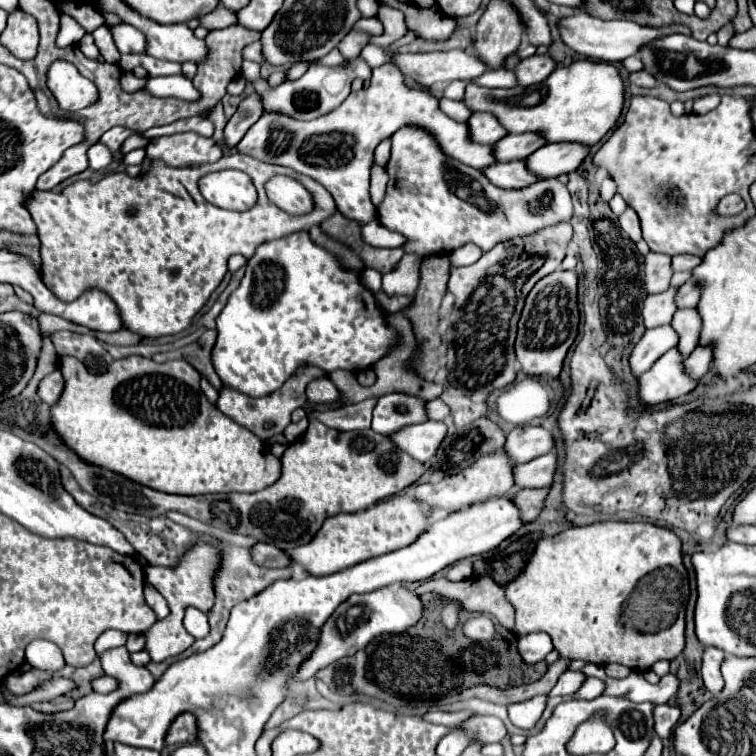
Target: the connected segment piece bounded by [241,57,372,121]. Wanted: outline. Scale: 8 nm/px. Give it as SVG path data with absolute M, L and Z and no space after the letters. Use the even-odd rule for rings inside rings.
M356 57L356 59L336 65L336 67L310 65L310 69L300 79L284 81L272 89L260 76L260 64L254 61L243 61L241 67L241 77L244 77L248 83L252 83L254 89L262 95L264 111L280 111L280 113L286 113L286 115L290 115L294 119L302 119L302 121L316 119L320 115L332 111L350 95L350 83L354 79L359 78L365 81L370 79L371 75L372 70L368 67L368 63L362 57Z

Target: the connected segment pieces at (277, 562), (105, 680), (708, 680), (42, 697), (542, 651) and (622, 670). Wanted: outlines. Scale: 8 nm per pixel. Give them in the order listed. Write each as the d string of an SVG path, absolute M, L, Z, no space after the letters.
M258 543L252 549L252 557L258 565L264 565L264 567L288 567L292 563L282 549L268 543Z
M100 675L100 677L92 679L90 683L92 683L92 689L96 693L110 693L110 691L114 691L118 687L118 681L114 677L110 677L110 675Z
M706 647L702 657L702 679L712 695L718 695L724 687L724 679L720 675L720 663L724 661L724 657L726 653L718 647Z
M54 677L54 679L44 681L38 689L34 689L34 691L30 691L30 693L26 693L26 695L22 696L11 694L3 685L1 685L1 690L10 705L26 706L32 705L32 703L36 703L36 701L52 701L52 699L58 697L58 695L70 693L74 687L76 687L76 685L74 685L70 679Z
M530 633L520 637L518 651L526 663L538 663L542 661L554 647L550 645L548 633Z
M613 663L606 665L605 672L606 675L608 675L608 677L612 677L612 679L622 679L622 677L628 677L630 669L628 669L628 667L624 667L624 665Z

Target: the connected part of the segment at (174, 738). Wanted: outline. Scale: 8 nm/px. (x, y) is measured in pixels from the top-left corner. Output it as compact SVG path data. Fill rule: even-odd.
M182 713L174 719L174 723L168 729L166 743L168 745L184 745L184 743L194 743L196 739L196 721L192 713Z

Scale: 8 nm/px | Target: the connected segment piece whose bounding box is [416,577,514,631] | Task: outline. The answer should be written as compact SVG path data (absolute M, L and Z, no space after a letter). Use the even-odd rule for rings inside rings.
M430 577L416 589L418 595L422 593L438 593L446 599L460 601L466 611L484 611L494 615L502 627L514 629L514 607L506 601L504 589L490 577L480 579L464 579L464 581L448 581L446 577Z

